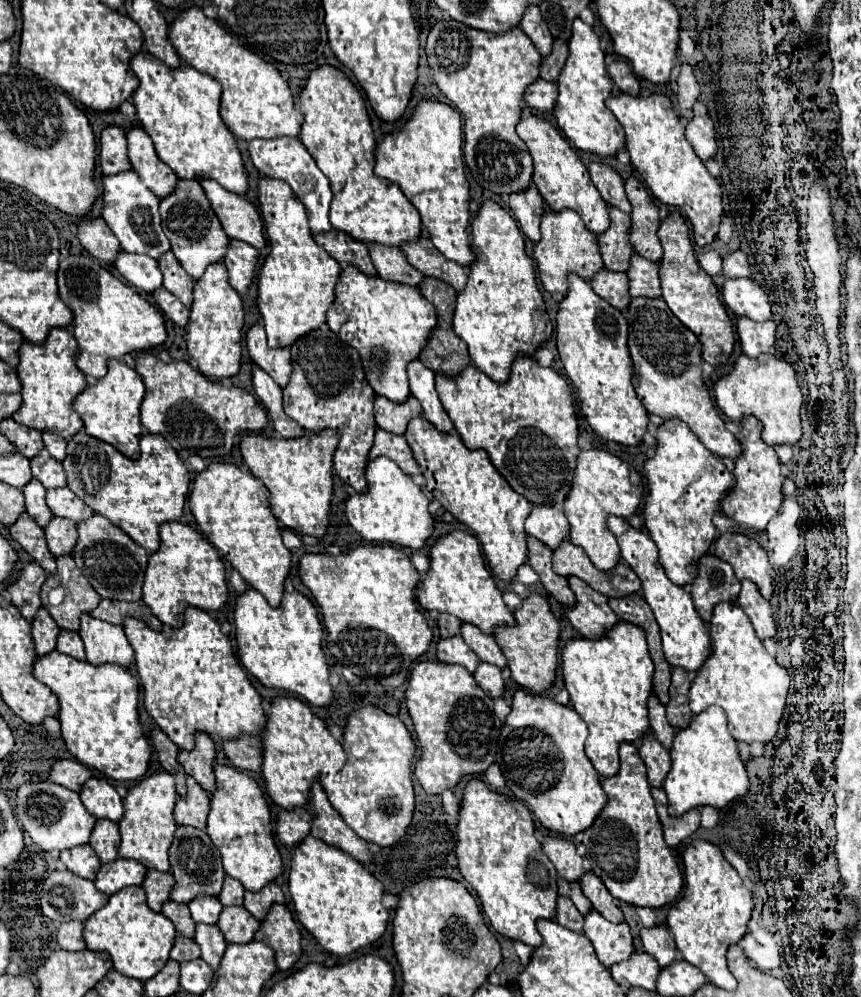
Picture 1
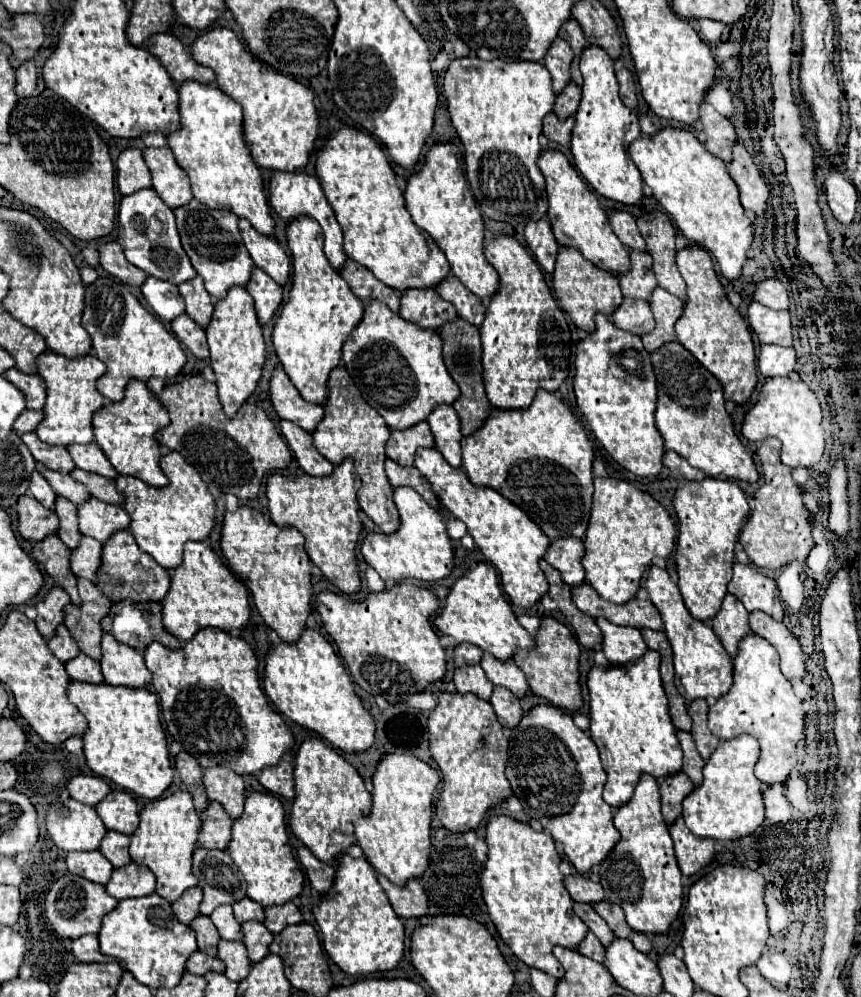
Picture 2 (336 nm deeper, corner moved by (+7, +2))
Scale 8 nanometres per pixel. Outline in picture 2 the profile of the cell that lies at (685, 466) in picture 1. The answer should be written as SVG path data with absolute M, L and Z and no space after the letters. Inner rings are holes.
M732 479L684 481L674 493L674 511L678 517L678 539L676 539L676 569L678 589L694 619L708 621L720 609L726 595L726 585L732 579L734 543L742 523L746 521L750 507L746 495Z

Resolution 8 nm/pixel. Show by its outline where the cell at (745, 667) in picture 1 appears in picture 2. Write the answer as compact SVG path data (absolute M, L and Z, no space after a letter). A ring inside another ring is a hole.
M754 633L742 637L738 653L732 659L732 673L734 683L730 691L710 705L708 727L718 739L732 739L742 733L756 737L760 743L760 759L754 767L756 777L766 785L784 783L796 765L794 749L804 731L806 709L780 671L776 649L764 637Z

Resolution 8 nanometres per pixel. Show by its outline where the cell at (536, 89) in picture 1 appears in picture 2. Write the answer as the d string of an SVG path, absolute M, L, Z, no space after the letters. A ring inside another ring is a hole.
M548 113L544 117L544 135L550 141L556 141L562 147L568 147L570 145L572 127L574 127L574 119L572 117L568 117L566 121L560 121L556 113Z

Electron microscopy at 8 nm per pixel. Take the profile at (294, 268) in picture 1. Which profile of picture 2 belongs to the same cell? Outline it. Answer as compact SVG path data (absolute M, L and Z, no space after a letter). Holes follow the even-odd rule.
M312 217L292 219L286 229L286 239L292 251L292 287L272 329L272 343L286 375L300 395L306 401L324 403L328 373L340 365L342 343L360 321L364 303L328 263L322 251L322 229Z

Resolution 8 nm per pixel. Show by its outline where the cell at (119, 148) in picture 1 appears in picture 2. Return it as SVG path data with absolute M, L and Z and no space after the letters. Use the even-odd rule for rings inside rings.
M128 147L116 159L116 183L122 195L130 195L136 189L150 187L150 171L142 159L142 151Z

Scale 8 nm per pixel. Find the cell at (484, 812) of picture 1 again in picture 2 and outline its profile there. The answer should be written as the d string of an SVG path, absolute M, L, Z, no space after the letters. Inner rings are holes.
M492 815L486 823L486 845L488 859L480 877L480 889L500 939L528 967L560 979L564 969L552 955L552 949L556 945L576 949L588 929L574 917L572 899L558 869L560 855L556 853L554 839L546 831L536 831L514 817Z

